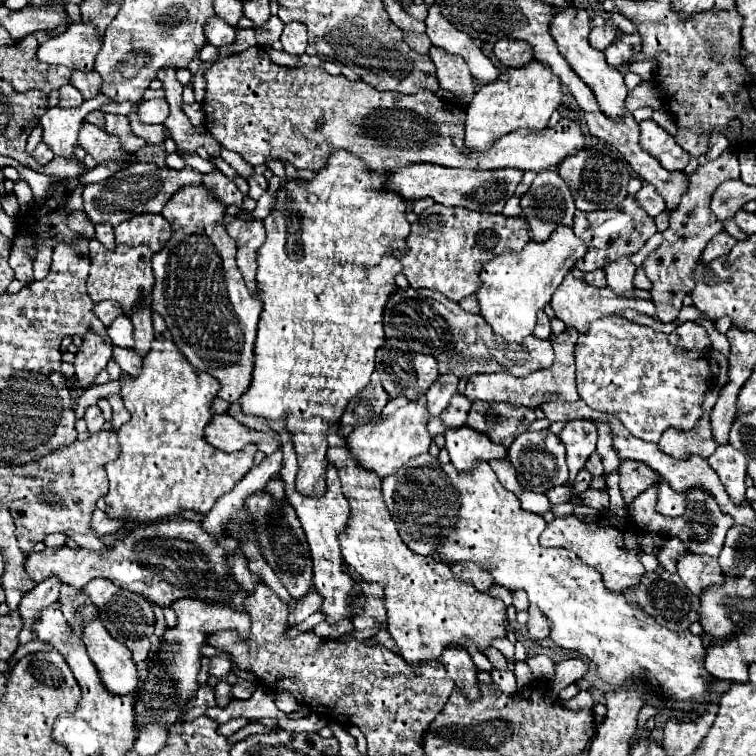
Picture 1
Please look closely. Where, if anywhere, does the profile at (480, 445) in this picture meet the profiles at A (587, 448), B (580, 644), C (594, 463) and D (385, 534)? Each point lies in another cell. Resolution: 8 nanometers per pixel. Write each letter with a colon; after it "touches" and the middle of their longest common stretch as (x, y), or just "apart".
A: apart
B: touches (467, 471)
C: apart
D: apart

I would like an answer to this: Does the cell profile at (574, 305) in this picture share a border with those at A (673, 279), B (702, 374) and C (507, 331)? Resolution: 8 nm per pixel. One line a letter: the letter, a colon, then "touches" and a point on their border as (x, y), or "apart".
A: touches (654, 306)
B: touches (597, 319)
C: touches (558, 285)

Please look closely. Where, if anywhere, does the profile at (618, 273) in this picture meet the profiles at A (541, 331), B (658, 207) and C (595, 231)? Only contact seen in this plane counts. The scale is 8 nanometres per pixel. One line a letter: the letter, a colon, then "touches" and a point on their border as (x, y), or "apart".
A: apart
B: apart
C: touches (616, 260)

